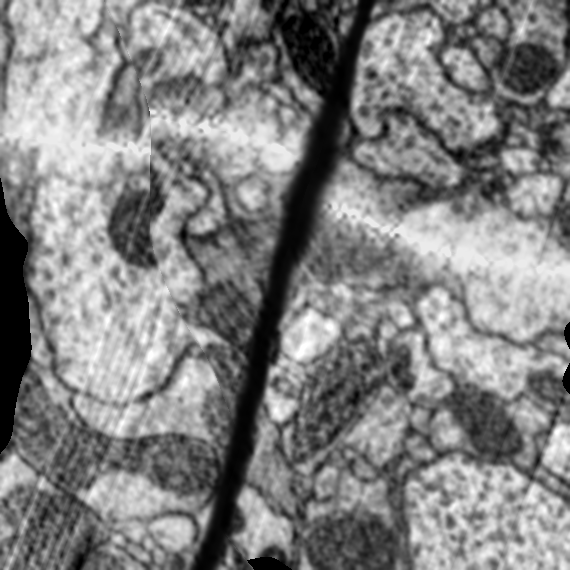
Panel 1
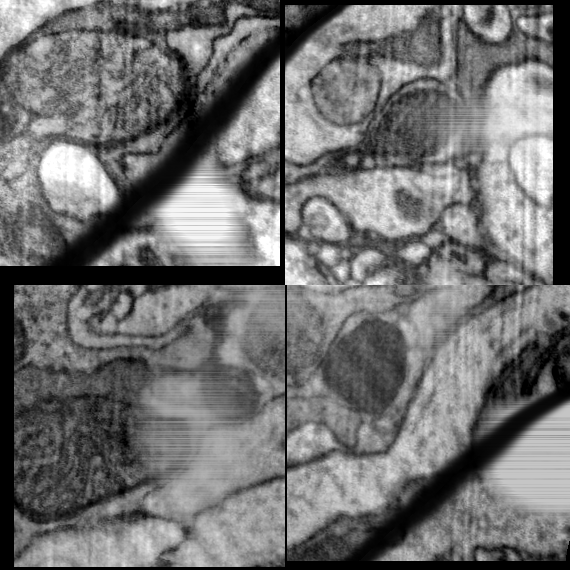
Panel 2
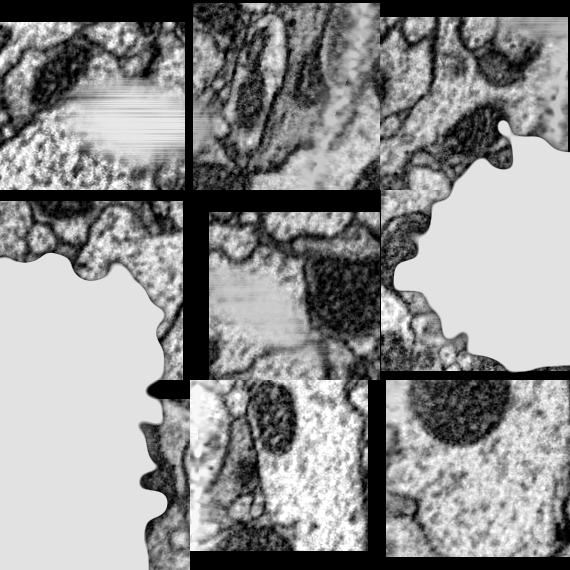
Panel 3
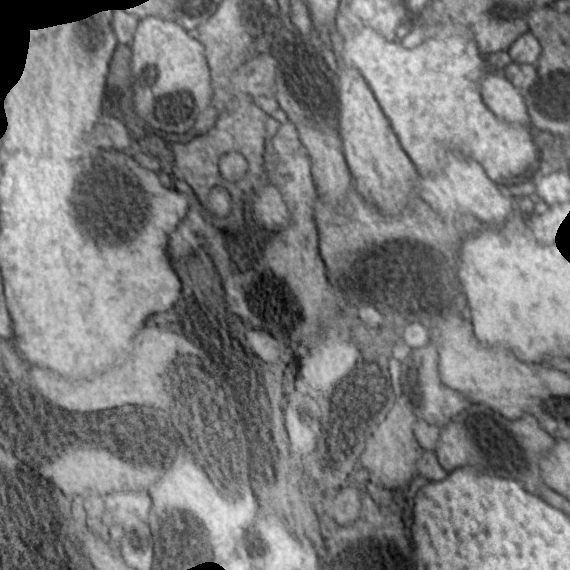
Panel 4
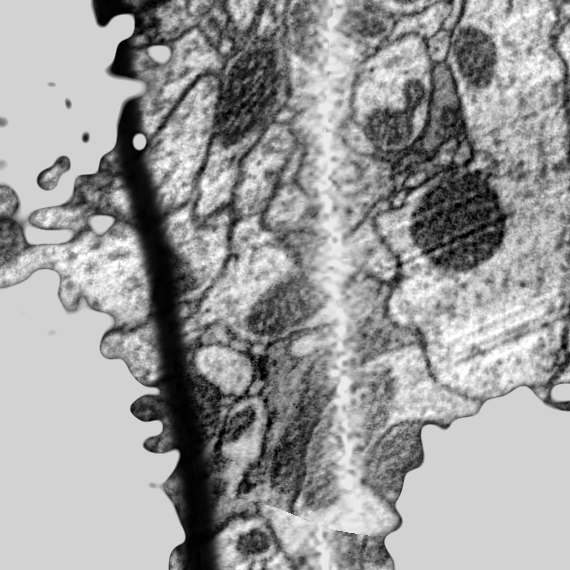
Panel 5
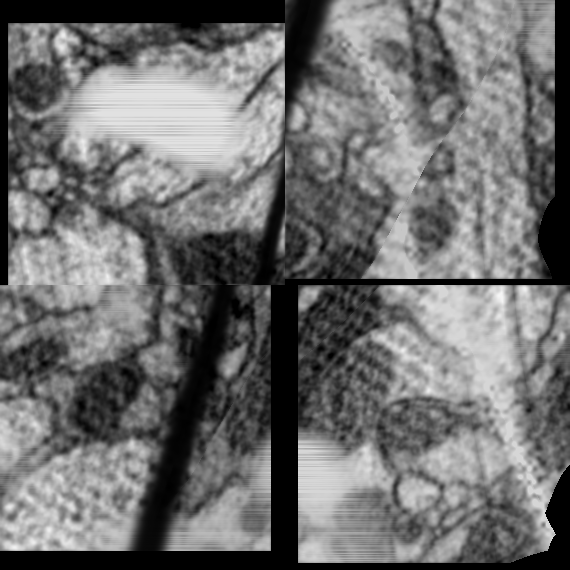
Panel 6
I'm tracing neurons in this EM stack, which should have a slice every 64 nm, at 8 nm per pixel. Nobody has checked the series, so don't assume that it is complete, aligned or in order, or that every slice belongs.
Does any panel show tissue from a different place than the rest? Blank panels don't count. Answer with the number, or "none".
2

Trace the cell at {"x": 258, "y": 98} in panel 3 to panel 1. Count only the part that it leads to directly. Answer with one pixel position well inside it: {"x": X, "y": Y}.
{"x": 282, "y": 388}

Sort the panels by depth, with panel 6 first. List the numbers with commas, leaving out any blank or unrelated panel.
6, 1, 4, 5, 3

